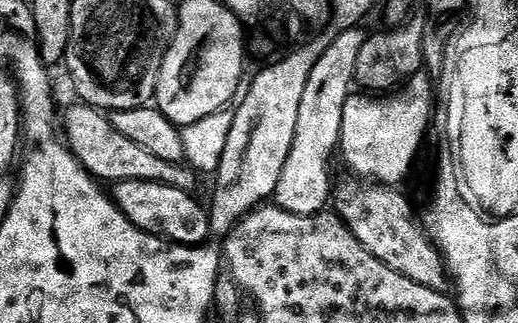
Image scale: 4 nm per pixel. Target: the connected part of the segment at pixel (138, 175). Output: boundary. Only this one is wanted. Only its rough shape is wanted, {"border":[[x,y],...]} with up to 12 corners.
{"border":[[73,102],[63,139],[98,182],[193,190],[188,163],[130,142],[100,108]]}

